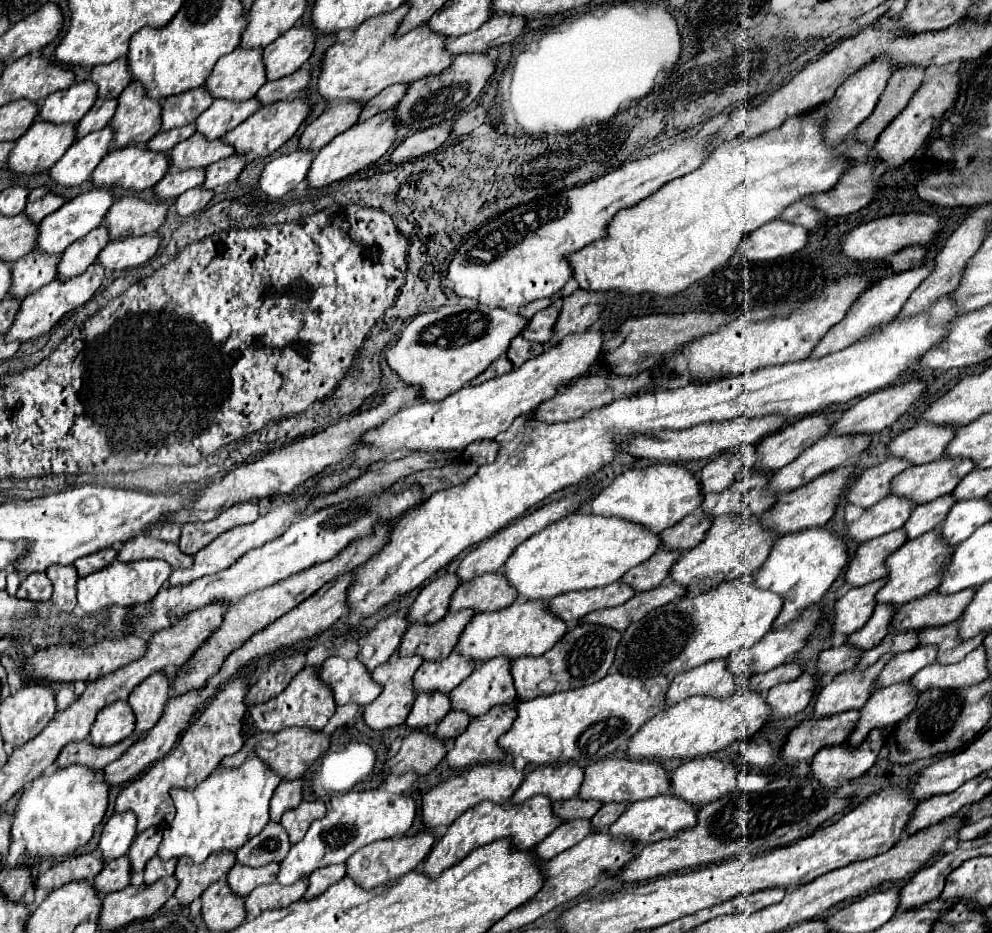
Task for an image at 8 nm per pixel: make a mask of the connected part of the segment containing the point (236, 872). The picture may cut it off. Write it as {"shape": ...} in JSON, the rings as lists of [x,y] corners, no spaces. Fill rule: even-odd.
{"shape":[[[235,864],[227,874],[227,884],[231,886],[231,892],[235,896],[245,898],[257,886],[271,884],[277,872],[279,864],[267,864],[267,868],[243,868],[241,864]]]}

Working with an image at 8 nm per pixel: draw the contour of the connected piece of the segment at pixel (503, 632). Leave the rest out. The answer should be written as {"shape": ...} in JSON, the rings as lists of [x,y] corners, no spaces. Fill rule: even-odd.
{"shape":[[[513,602],[511,606],[503,608],[501,612],[487,612],[487,614],[475,614],[473,620],[465,626],[465,630],[459,636],[459,642],[455,644],[455,652],[459,656],[471,658],[477,664],[483,664],[491,658],[505,656],[509,660],[517,660],[521,656],[541,656],[549,648],[555,646],[567,632],[567,624],[559,618],[553,618],[547,612],[545,602]]]}

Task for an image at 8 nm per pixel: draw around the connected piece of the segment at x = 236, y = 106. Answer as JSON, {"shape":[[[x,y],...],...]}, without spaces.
{"shape":[[[255,98],[245,100],[245,102],[213,100],[213,104],[197,118],[195,132],[203,134],[207,140],[217,140],[225,132],[233,130],[237,124],[247,120],[257,110],[259,110],[259,102]]]}

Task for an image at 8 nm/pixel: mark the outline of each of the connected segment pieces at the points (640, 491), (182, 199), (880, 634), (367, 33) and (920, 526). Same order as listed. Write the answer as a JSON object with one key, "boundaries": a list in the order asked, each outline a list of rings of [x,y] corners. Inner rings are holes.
{"boundaries":[[[[651,464],[647,468],[633,468],[617,476],[611,482],[611,486],[601,490],[599,496],[591,500],[591,514],[629,520],[657,534],[677,524],[691,510],[699,508],[699,504],[701,504],[699,482],[691,472],[687,472],[679,464]]],[[[191,188],[187,190],[185,194],[181,194],[177,200],[175,200],[175,212],[179,216],[191,216],[199,210],[203,210],[209,200],[211,200],[213,192],[211,190],[203,190],[203,188]]],[[[875,608],[869,622],[861,630],[851,634],[845,640],[845,644],[851,646],[851,648],[857,648],[861,652],[871,650],[873,646],[877,646],[889,634],[889,620],[891,620],[893,610],[895,608]]],[[[403,4],[393,12],[365,20],[349,40],[337,42],[331,48],[327,48],[321,60],[319,80],[317,80],[319,94],[327,102],[345,100],[345,102],[363,104],[391,84],[411,84],[419,78],[439,74],[451,64],[451,56],[443,52],[445,38],[431,32],[425,24],[395,38],[395,28],[399,26],[405,14],[407,6]]],[[[943,496],[943,498],[937,498],[937,500],[929,502],[929,504],[915,506],[915,510],[911,512],[909,520],[903,526],[907,538],[915,540],[917,536],[921,536],[925,532],[935,530],[945,520],[951,504],[955,504],[953,496]]]]}

